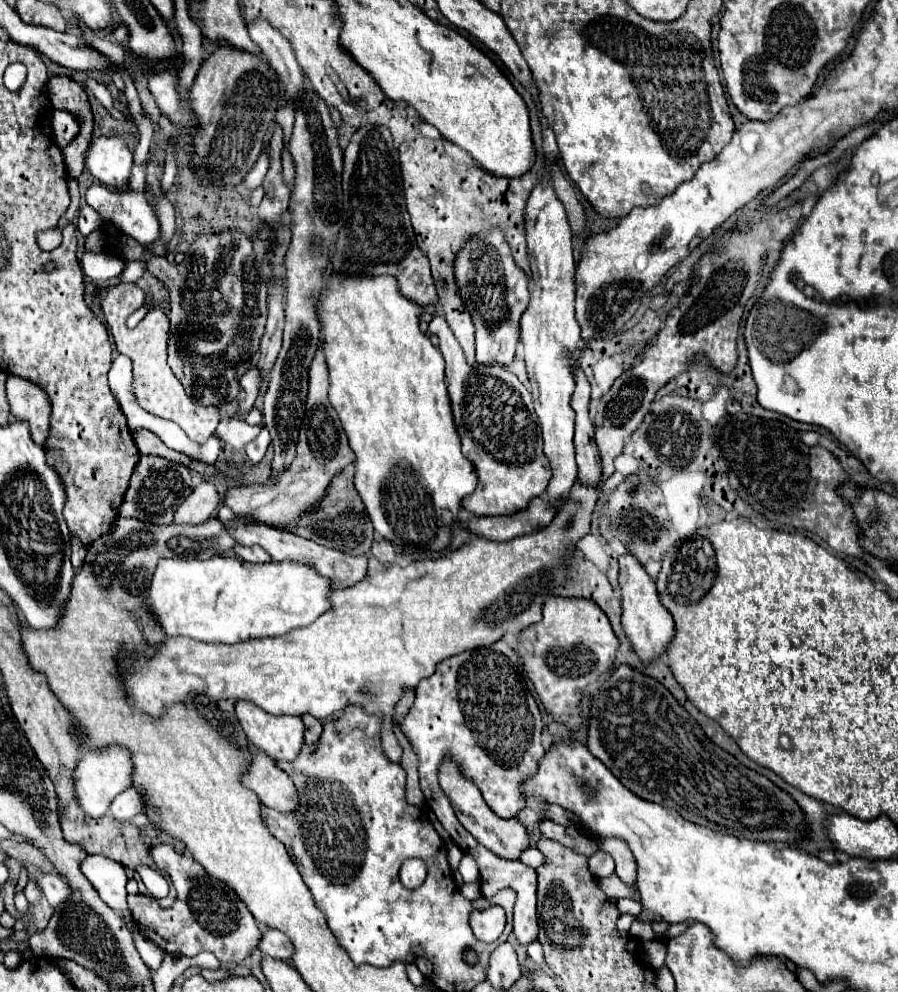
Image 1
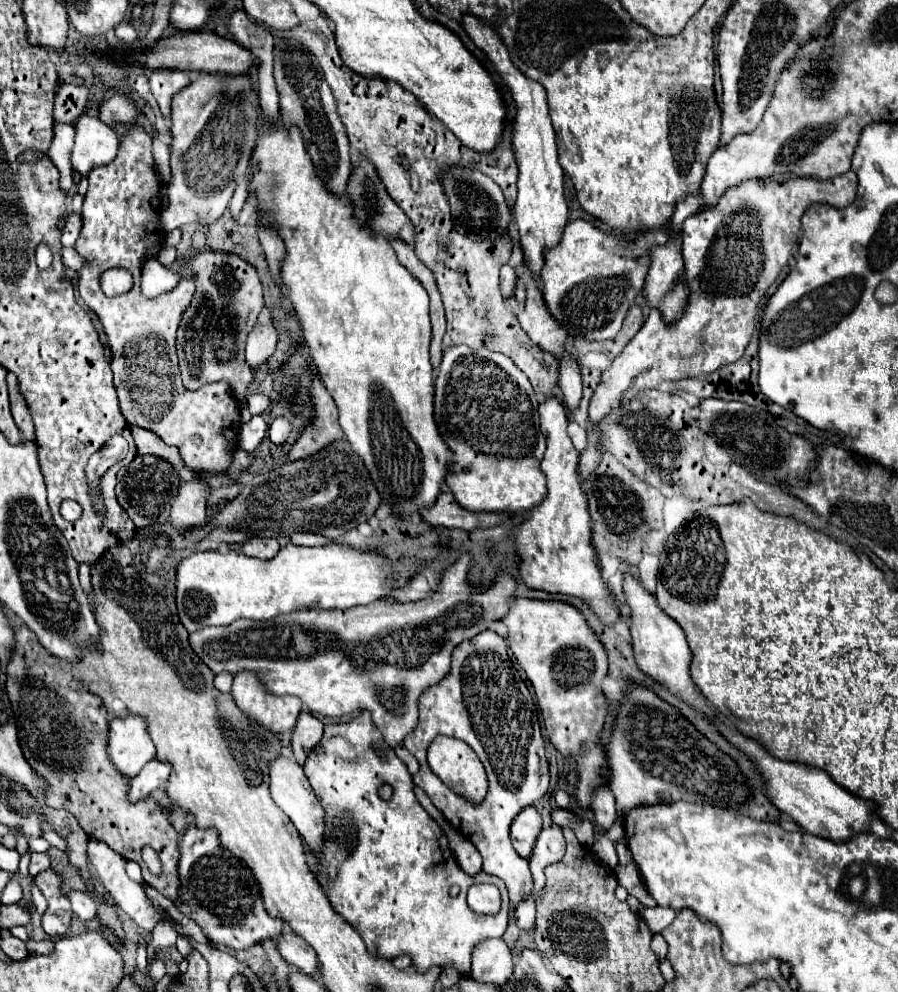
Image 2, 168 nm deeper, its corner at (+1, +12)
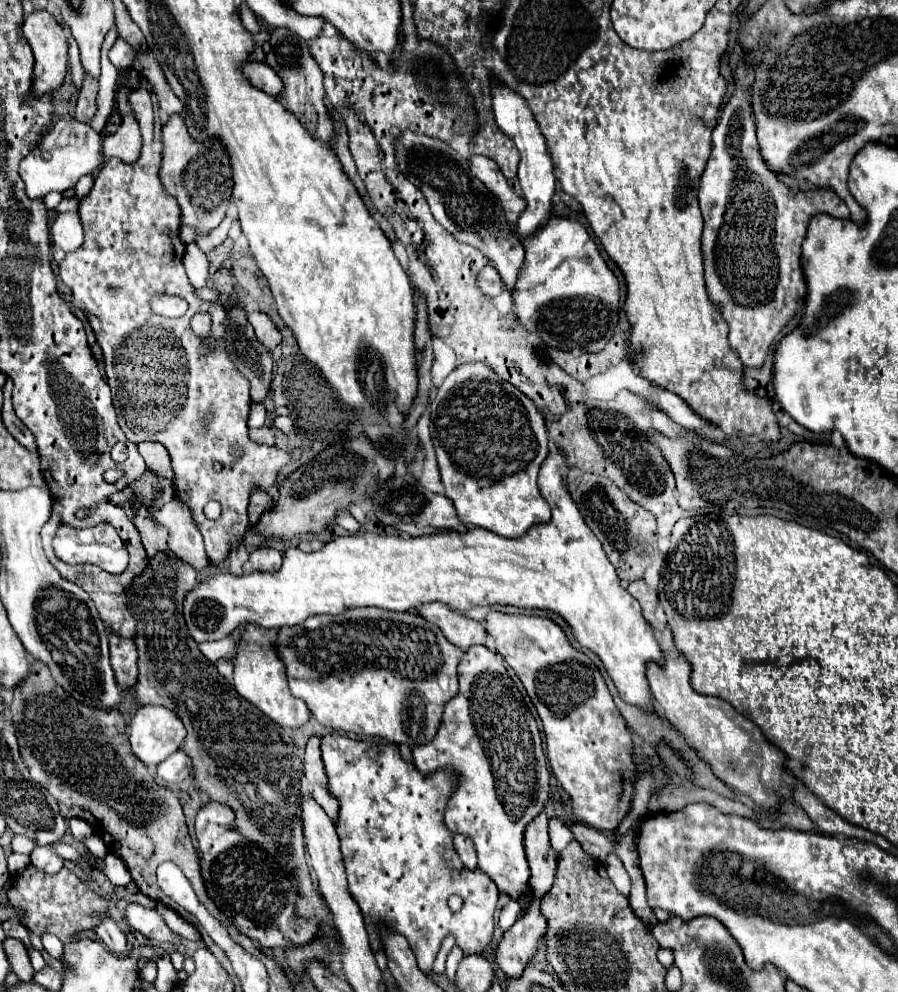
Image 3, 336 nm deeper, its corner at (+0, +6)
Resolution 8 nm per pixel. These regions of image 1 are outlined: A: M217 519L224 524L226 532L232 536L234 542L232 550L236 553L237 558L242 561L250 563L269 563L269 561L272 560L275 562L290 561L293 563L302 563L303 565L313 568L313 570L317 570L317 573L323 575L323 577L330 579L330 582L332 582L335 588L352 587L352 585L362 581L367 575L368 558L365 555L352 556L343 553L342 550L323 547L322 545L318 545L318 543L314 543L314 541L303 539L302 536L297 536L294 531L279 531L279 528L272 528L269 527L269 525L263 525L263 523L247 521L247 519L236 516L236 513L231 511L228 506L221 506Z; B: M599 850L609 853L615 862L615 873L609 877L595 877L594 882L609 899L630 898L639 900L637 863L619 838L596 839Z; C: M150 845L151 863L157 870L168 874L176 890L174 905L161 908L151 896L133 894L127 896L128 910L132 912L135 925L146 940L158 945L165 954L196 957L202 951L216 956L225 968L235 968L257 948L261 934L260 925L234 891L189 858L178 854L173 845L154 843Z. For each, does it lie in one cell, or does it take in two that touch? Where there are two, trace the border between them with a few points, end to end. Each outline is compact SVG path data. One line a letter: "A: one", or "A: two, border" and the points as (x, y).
A: two, border (234, 543), (244, 546), (258, 545), (271, 559)
B: two, border (615, 872), (628, 887), (635, 889)
C: one

